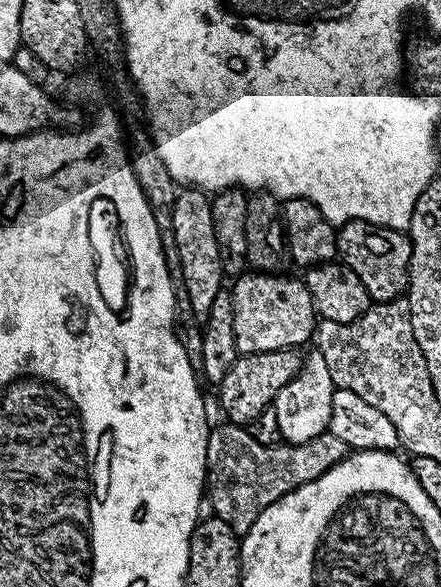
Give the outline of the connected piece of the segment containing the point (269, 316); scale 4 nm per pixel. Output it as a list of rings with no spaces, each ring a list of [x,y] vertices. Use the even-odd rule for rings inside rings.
[[[247,271],[234,278],[235,289],[230,290],[230,295],[233,299],[233,331],[237,335],[240,354],[295,349],[316,336],[317,314],[307,286],[300,278],[298,281],[287,276]]]

